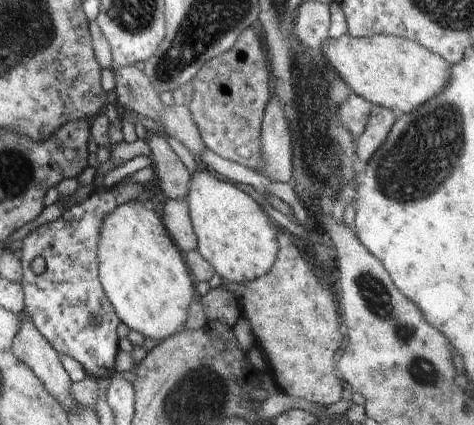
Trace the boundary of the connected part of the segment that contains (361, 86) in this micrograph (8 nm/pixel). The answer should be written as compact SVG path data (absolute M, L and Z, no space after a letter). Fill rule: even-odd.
M346 33L335 38L328 37L325 41L324 57L354 94L367 99L374 106L391 109L396 116L410 113L415 107L428 102L433 95L442 91L448 82L450 65L439 55L428 51L419 43L392 34L374 34L370 37L357 38Z

